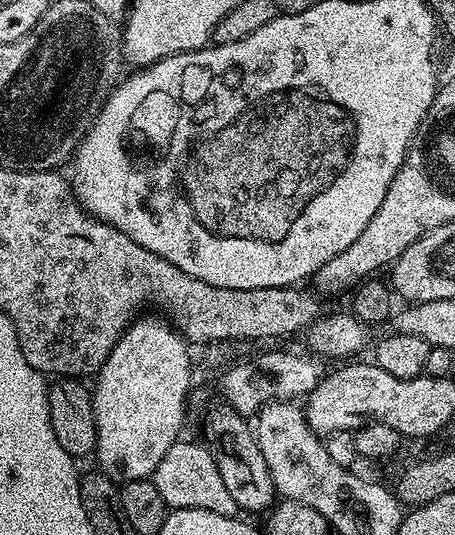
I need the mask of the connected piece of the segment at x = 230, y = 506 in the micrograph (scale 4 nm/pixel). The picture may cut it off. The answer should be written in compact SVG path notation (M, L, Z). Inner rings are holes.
M185 438L178 439L176 444L163 454L159 466L155 466L152 474L155 490L159 490L163 502L170 509L194 508L195 510L211 510L211 514L237 516L239 509L235 498L223 486L223 478L219 478L219 470L215 466L215 458L204 443L188 444Z

